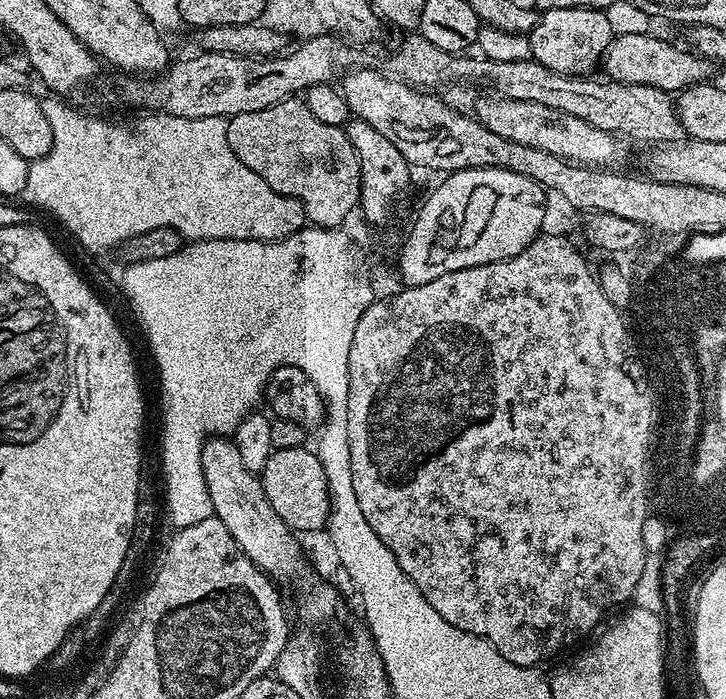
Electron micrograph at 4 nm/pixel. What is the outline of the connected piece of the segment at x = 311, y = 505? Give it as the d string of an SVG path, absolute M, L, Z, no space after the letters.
M311 447L294 450L273 450L266 458L266 466L258 473L264 496L274 506L274 514L286 522L297 534L327 529L332 510L331 494L328 492L326 473Z

